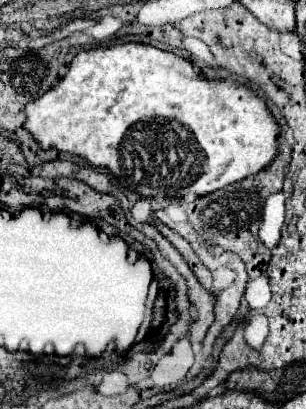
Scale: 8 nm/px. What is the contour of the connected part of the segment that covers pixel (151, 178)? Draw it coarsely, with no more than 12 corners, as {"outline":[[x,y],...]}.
{"outline":[[144,43],[78,53],[26,105],[42,149],[142,197],[266,169],[252,89]]}

